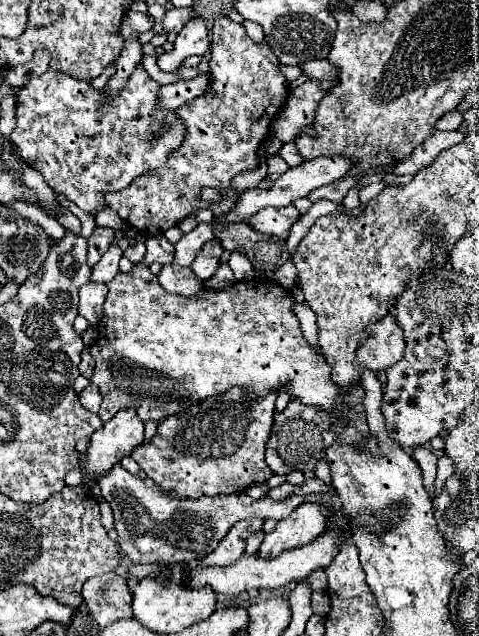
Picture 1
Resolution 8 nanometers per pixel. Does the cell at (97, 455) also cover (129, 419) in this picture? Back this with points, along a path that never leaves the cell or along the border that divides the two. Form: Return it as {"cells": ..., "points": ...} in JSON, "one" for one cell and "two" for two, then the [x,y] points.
{"cells":"one","points":[[115,441]]}

